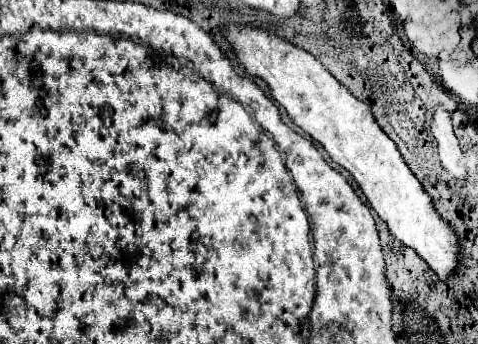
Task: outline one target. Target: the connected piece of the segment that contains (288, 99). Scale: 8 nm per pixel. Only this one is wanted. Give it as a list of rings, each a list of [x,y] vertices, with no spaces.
[[[231,24],[225,26],[223,34],[235,48],[237,60],[247,72],[269,84],[273,98],[287,110],[289,118],[317,140],[335,164],[343,166],[355,178],[371,208],[387,222],[391,234],[413,248],[441,280],[447,280],[459,264],[459,240],[451,226],[439,218],[431,196],[409,170],[395,142],[377,126],[371,108],[357,100],[303,48],[253,26]]]

